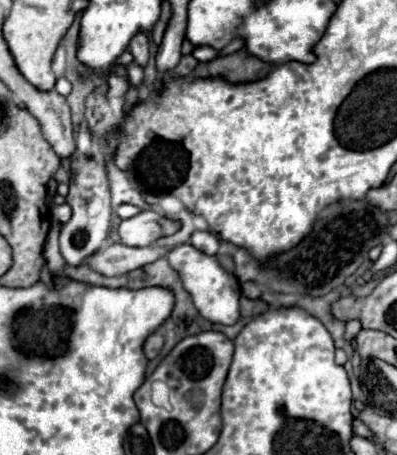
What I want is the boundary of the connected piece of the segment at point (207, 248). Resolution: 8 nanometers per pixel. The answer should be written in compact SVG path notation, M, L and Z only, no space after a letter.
M195 232L191 236L191 244L201 250L207 256L217 256L219 250L219 238L213 232Z

